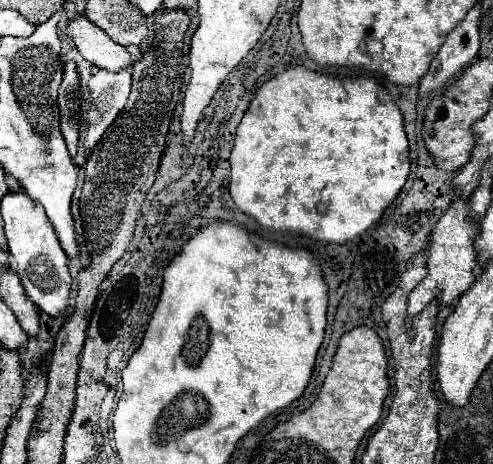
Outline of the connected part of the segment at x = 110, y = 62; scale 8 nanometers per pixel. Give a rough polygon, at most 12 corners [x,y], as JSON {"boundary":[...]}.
{"boundary":[[86,17],[66,31],[82,57],[100,69],[122,71],[136,63]]}

